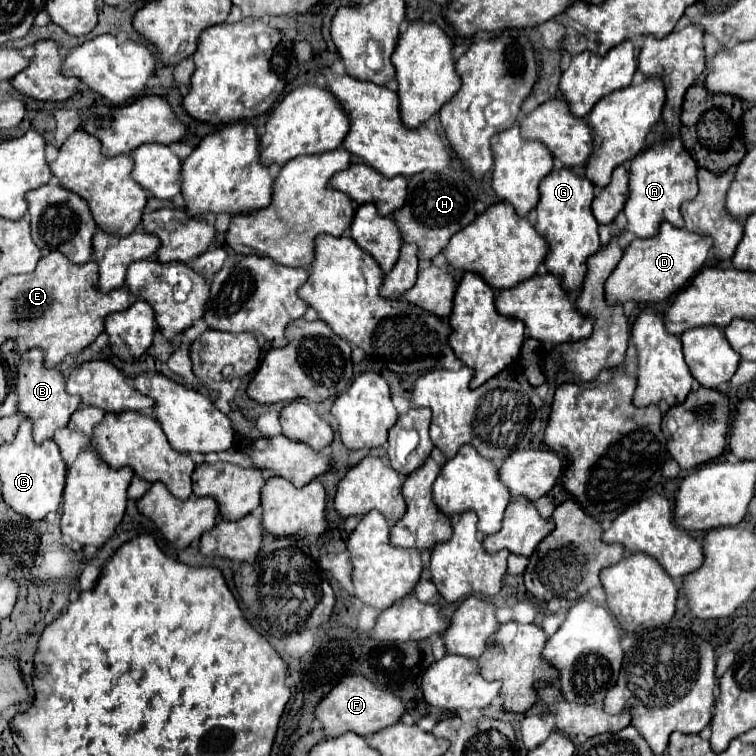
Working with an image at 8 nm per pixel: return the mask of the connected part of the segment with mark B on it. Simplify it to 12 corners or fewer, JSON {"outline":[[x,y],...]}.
{"outline":[[32,348],[18,362],[18,410],[34,442],[54,436],[82,404]]}

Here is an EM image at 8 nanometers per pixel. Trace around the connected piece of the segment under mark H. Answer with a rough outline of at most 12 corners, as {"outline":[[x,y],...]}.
{"outline":[[450,176],[408,180],[394,212],[420,260],[436,258],[476,218],[474,198]]}

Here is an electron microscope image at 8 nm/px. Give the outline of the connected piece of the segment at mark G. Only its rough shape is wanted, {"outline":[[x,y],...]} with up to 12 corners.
{"outline":[[570,168],[540,182],[548,272],[572,292],[600,248],[594,184]]}

